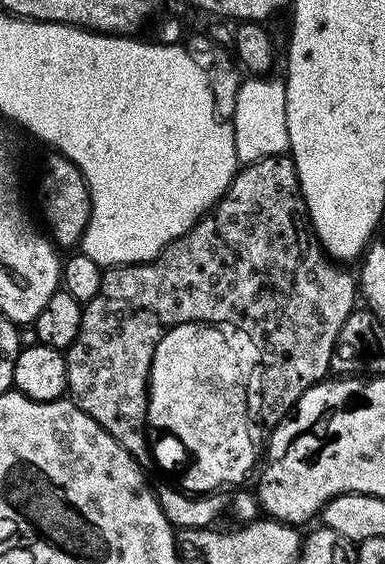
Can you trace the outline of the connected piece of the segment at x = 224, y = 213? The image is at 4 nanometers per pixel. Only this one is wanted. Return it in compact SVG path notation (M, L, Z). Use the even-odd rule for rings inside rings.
M292 156L268 157L250 165L241 165L233 176L229 190L217 200L208 214L181 237L176 237L160 255L140 265L119 265L104 270L99 295L84 302L79 335L75 335L75 343L71 343L65 353L68 396L84 413L91 415L99 427L106 429L138 463L145 463L150 457L157 465L167 464L173 453L173 439L179 441L192 457L180 461L181 470L177 473L176 484L183 493L207 495L207 487L211 487L211 441L223 443L223 439L215 439L217 435L211 439L211 427L205 427L207 421L199 417L201 411L195 411L201 405L195 407L195 401L175 401L175 395L169 395L169 383L163 383L163 379L157 381L157 371L151 367L151 357L155 357L161 343L171 339L171 335L177 335L177 341L181 337L181 347L187 347L187 333L185 339L183 335L175 333L175 329L187 325L191 325L191 333L195 329L197 333L209 333L209 343L213 347L215 343L223 345L229 341L229 353L233 353L233 361L237 361L237 407L239 411L251 411L249 384L253 381L253 372L263 365L260 359L251 359L251 355L266 355L270 362L277 361L276 416L285 417L303 392L318 381L326 380L335 339L358 304L359 286L354 274L345 269L348 268L327 256L313 232ZM213 281L221 281L221 289L213 289ZM227 309L241 313L241 321L253 321L249 329L253 329L253 337L261 337L261 346L265 351L259 351L243 329L229 321L221 321L221 317L233 317L233 313L225 313ZM145 429L162 433L162 437L154 439L150 453Z

